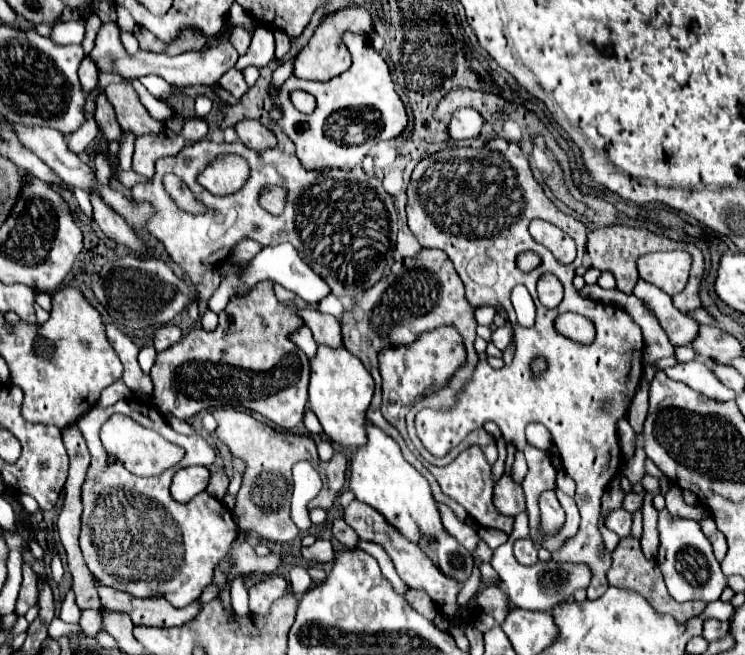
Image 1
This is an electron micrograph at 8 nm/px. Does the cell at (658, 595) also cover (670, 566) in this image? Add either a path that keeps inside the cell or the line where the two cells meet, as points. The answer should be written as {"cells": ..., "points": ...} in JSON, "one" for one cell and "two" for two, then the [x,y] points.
{"cells":"two","points":[[655,560],[663,575],[663,582],[669,594],[676,601],[685,603],[686,601],[700,600],[707,604]]}

